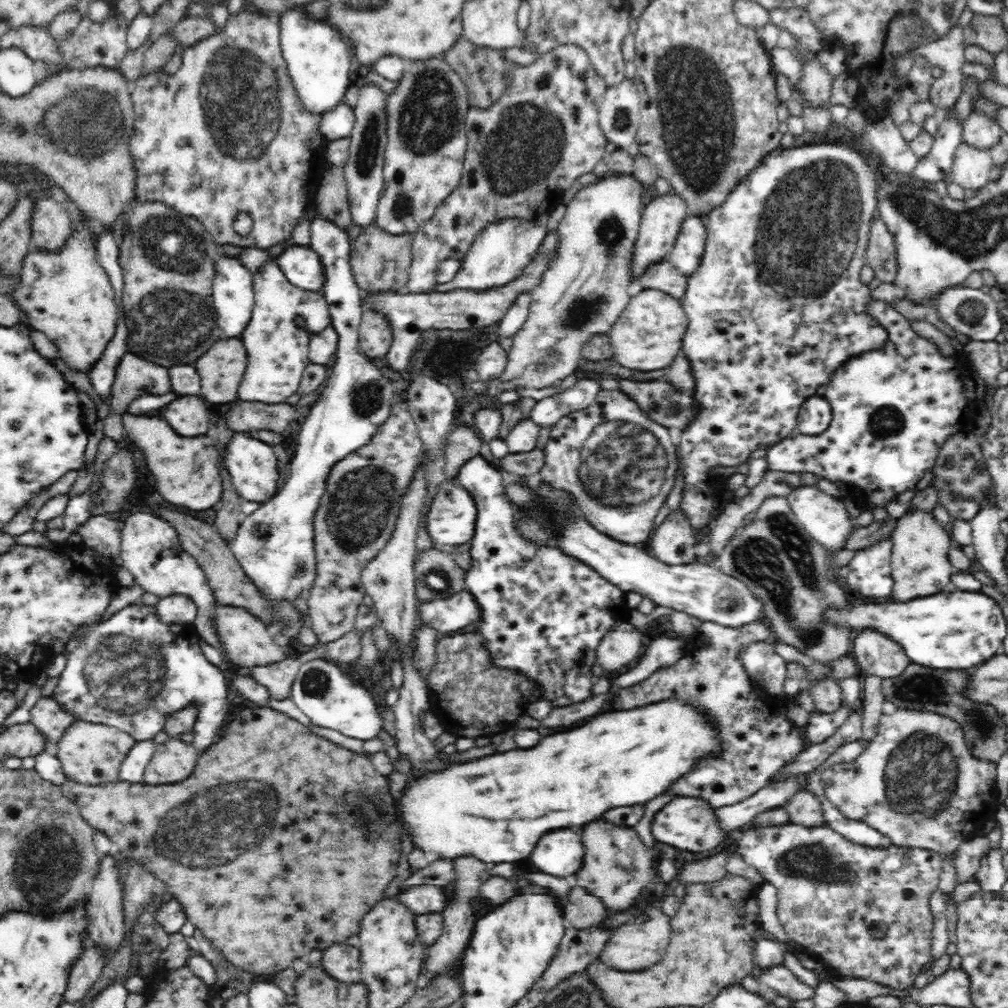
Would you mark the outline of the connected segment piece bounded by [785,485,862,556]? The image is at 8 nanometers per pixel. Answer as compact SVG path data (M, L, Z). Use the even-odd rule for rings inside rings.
M800 485L785 497L789 508L793 511L800 525L805 528L807 535L812 536L816 542L824 546L831 556L845 550L850 536L862 527L856 523L856 517L850 516L844 499L822 492L817 486Z

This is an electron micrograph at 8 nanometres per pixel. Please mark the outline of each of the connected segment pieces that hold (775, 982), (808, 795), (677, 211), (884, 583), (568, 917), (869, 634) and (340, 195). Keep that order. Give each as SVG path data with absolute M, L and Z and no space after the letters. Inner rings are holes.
M776 965L762 971L760 980L770 988L774 988L780 996L785 996L792 1002L812 999L815 997L815 988L806 985L784 965Z
M800 791L795 794L790 804L783 808L789 814L792 823L801 824L807 827L825 826L825 814L823 813L822 803L809 791Z
M675 193L653 198L642 209L641 223L634 248L632 248L632 281L647 271L648 266L656 262L666 262L665 256L672 250L677 234L687 217L687 206L682 197Z
M889 540L856 551L852 562L848 564L850 572L845 579L850 592L872 601L887 598L895 584L890 577L891 554L892 545Z
M574 884L572 890L560 899L563 904L564 920L574 929L598 927L611 912L599 898Z
M867 629L853 638L850 650L855 662L864 673L880 678L896 678L908 668L908 658L900 654L900 646L892 646L879 630Z
M332 165L324 169L312 205L318 217L336 223L342 229L352 224L347 183L342 167Z

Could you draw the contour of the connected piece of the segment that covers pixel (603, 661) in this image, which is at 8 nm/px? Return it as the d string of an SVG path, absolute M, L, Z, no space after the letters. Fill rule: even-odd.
M618 622L604 634L599 646L596 646L597 663L608 672L622 670L642 652L640 638L643 634L643 630L633 628L627 622Z

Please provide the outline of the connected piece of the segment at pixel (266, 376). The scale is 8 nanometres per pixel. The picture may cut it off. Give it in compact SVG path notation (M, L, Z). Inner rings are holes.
M269 256L253 276L255 301L246 330L240 336L247 351L248 364L238 389L238 400L283 403L296 393L304 368L310 365L309 342L312 335L325 330L331 322L328 301L323 293L306 291L294 286L283 274L277 256ZM302 316L306 330L296 328L294 318Z

